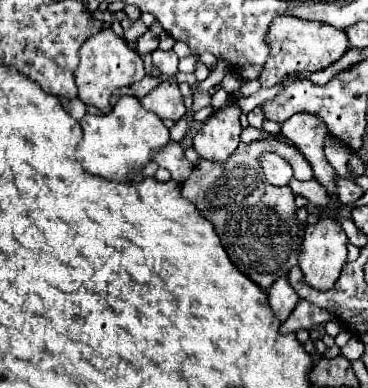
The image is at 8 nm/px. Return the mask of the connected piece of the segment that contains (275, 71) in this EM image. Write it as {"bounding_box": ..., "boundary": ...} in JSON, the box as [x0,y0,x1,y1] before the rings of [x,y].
{"bounding_box":[259,16,349,86],"boundary":[[[279,16],[273,20],[267,40],[271,42],[271,54],[259,76],[261,86],[275,86],[287,74],[293,74],[293,72],[325,70],[327,66],[337,62],[349,48],[349,40],[343,30],[337,30],[325,22],[311,22],[311,20],[289,18],[289,16]]]}

